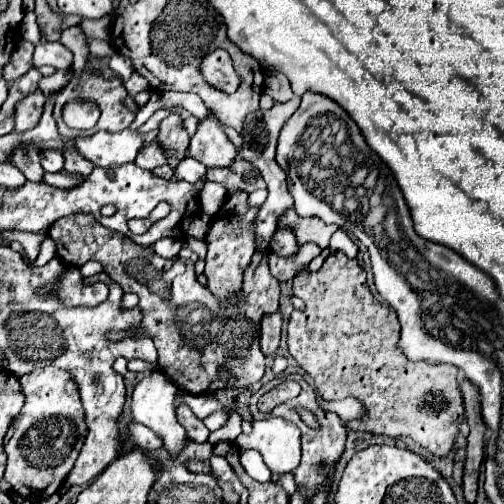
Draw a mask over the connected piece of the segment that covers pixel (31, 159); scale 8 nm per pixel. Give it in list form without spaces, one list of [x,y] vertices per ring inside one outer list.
[[[19,146],[19,148],[15,148],[11,162],[27,176],[27,180],[41,182],[43,168],[39,164],[39,150],[29,148],[29,146]]]

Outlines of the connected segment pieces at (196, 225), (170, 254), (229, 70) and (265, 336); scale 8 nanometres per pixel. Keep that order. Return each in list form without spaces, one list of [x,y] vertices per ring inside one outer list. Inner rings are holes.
[[[199,216],[199,218],[195,218],[195,222],[189,226],[189,236],[197,238],[197,240],[205,240],[207,228],[209,228],[209,218],[207,218],[207,216]]]
[[[163,238],[158,240],[154,245],[154,252],[166,259],[173,259],[178,256],[180,250],[182,249],[182,241],[176,238]]]
[[[215,50],[207,54],[201,62],[201,72],[211,86],[221,88],[227,94],[239,88],[239,74],[235,72],[233,60],[229,58],[227,50]]]
[[[281,310],[261,318],[259,344],[261,344],[261,352],[265,356],[275,356],[275,346],[279,346],[279,342],[281,342],[281,328],[283,328]]]

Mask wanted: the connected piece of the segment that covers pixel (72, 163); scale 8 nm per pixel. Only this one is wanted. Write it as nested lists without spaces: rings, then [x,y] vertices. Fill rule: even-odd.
[[[65,158],[65,170],[69,172],[79,172],[83,176],[87,176],[95,166],[87,164],[85,158]]]

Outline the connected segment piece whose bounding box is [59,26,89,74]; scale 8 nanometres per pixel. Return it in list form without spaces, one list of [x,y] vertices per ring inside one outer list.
[[[71,26],[67,30],[61,32],[61,40],[59,40],[65,48],[69,48],[73,52],[73,72],[79,74],[83,70],[83,66],[87,64],[89,58],[89,44],[87,44],[87,36],[81,30],[81,26]]]

